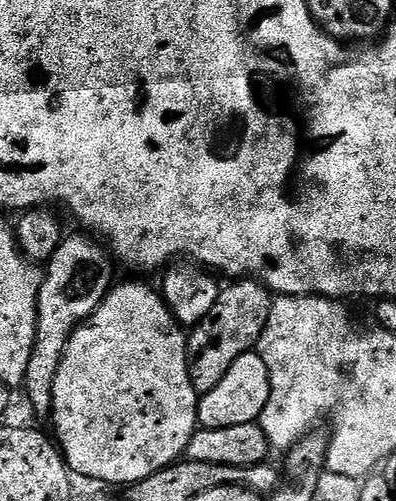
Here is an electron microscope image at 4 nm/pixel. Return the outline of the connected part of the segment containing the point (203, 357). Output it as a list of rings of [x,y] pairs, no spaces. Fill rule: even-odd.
[[[256,279],[229,282],[222,287],[215,306],[211,306],[211,314],[198,322],[187,336],[189,377],[195,391],[204,394],[215,390],[215,386],[219,386],[219,381],[223,379],[223,374],[231,370],[235,358],[256,349],[263,334],[263,326],[267,326],[270,303],[269,289]]]

